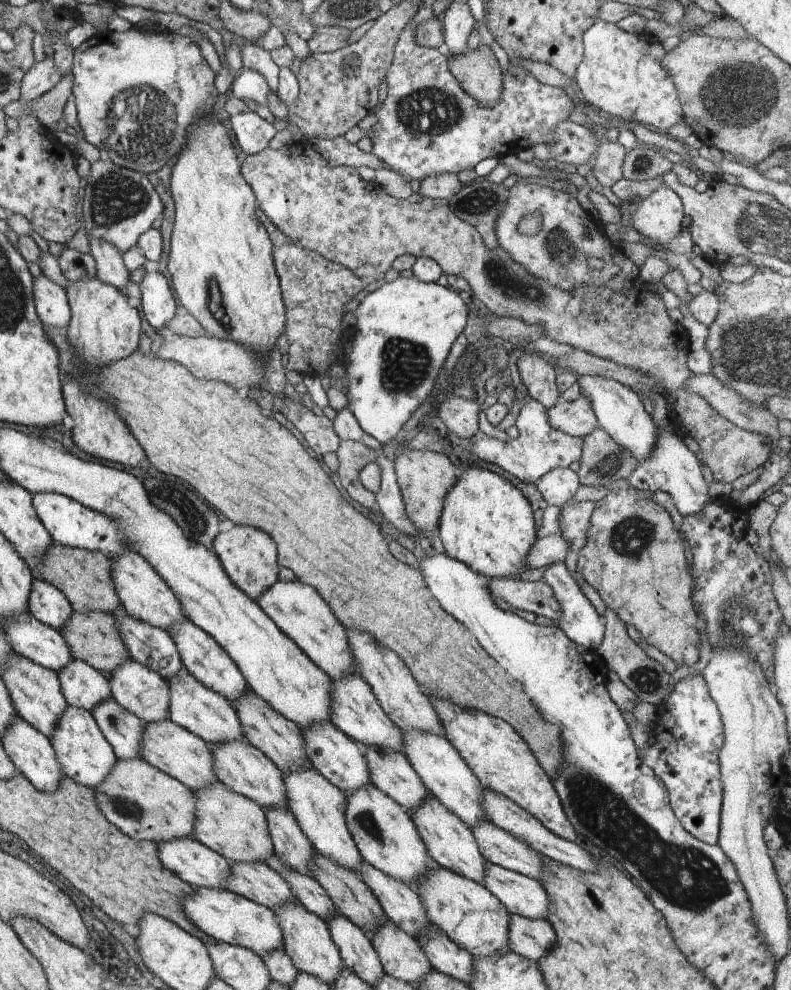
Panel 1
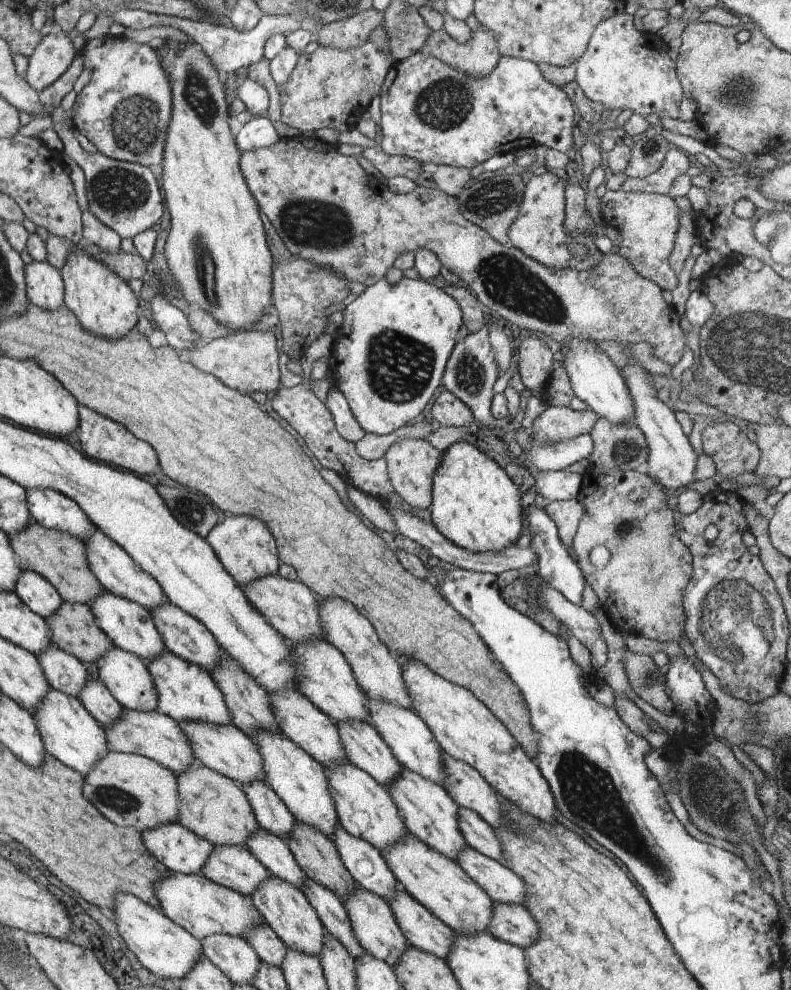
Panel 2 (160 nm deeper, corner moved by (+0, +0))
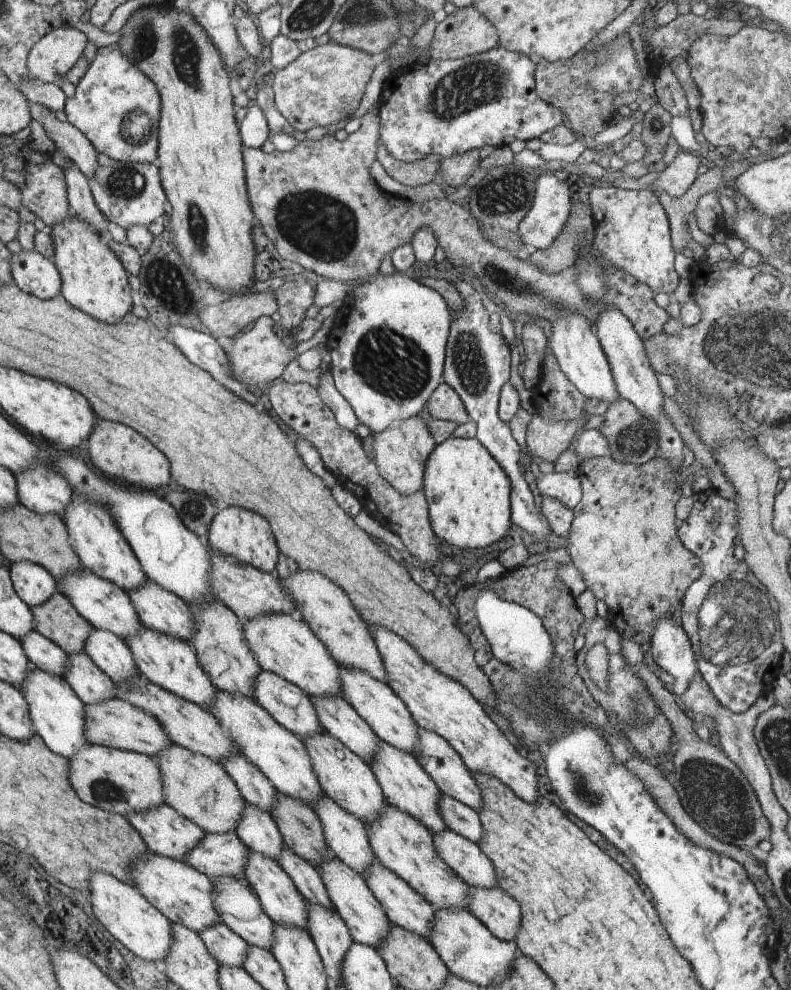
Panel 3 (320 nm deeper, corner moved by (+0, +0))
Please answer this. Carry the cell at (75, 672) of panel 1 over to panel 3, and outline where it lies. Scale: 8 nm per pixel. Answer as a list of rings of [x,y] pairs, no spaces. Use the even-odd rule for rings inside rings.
[[[35,630],[30,635],[24,636],[20,641],[32,666],[38,668],[38,670],[50,672],[54,676],[64,676],[66,666],[68,666],[68,655],[60,646]]]

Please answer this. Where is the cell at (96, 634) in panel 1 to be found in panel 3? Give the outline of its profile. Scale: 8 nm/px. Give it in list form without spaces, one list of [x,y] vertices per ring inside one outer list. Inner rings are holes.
[[[56,592],[46,604],[32,609],[35,631],[60,646],[66,655],[85,652],[87,640],[94,630],[66,593]]]

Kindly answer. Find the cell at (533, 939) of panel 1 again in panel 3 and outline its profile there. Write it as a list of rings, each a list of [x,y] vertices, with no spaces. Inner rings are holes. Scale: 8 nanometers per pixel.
[[[470,887],[468,910],[498,940],[515,941],[522,924],[517,901],[503,889]]]

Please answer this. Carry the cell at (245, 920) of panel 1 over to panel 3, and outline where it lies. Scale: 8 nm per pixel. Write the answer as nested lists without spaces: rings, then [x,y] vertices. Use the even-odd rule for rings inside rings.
[[[149,850],[148,860],[139,860],[132,864],[131,876],[134,877],[135,888],[172,924],[179,923],[199,933],[215,923],[222,923],[211,896],[212,879],[186,861],[164,858]]]

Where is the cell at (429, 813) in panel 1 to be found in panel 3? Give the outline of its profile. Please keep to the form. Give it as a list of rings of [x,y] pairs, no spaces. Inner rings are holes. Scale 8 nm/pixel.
[[[380,740],[376,756],[368,764],[376,776],[376,781],[380,784],[382,792],[384,792],[387,803],[392,804],[394,808],[398,808],[400,812],[406,812],[408,816],[416,818],[416,822],[424,824],[424,828],[431,835],[438,834],[442,830],[448,830],[440,815],[440,808],[438,808],[442,794],[438,786],[432,781],[432,778],[418,764],[415,756],[406,754],[406,752],[400,752],[398,748]]]

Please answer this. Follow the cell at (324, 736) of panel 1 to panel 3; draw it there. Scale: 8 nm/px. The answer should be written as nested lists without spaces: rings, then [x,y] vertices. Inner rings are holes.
[[[262,671],[262,674],[256,678],[253,696],[255,697],[255,702],[268,712],[280,726],[290,730],[292,734],[302,741],[325,731],[322,724],[320,724],[320,718],[318,718],[316,708],[314,708],[309,696],[300,690],[296,684],[288,683],[288,680],[280,678],[280,676],[272,672]]]

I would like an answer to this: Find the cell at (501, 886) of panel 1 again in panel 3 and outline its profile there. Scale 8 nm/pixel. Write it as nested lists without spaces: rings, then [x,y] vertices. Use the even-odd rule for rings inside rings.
[[[449,829],[432,835],[432,843],[438,856],[470,887],[498,887],[494,864],[481,850],[479,843]]]

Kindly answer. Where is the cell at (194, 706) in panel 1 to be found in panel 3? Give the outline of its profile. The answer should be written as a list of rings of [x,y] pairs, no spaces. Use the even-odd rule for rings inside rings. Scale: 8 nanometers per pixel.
[[[143,627],[143,631],[138,636],[126,638],[126,644],[130,646],[135,656],[139,673],[152,684],[159,685],[160,688],[172,692],[174,696],[184,698],[192,704],[199,705],[200,708],[212,708],[219,690],[215,688],[211,678],[199,664],[198,654],[188,641],[178,640],[174,636],[166,636],[166,634]]]

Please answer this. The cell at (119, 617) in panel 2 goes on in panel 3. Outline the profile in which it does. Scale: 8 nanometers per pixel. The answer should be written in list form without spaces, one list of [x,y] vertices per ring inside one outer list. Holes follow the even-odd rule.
[[[85,567],[80,572],[72,572],[72,576],[62,580],[57,592],[67,594],[72,605],[90,622],[94,630],[108,630],[125,642],[126,638],[138,636],[143,631],[143,622],[140,621],[139,612],[132,604],[129,594],[120,589],[118,585],[112,584],[111,581],[87,571]]]

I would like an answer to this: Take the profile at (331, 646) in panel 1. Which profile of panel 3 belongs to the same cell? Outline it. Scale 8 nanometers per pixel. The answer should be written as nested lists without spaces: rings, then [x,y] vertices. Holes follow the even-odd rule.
[[[211,550],[213,557],[212,588],[215,589],[216,598],[227,606],[241,620],[254,620],[258,616],[268,614],[286,614],[296,616],[296,600],[286,592],[280,584],[280,578],[276,572],[266,573],[248,564],[238,564],[230,556],[220,556],[218,552]]]

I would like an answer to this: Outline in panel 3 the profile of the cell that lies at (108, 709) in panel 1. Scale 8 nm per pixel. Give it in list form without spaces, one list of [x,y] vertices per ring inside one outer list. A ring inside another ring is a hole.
[[[85,652],[68,655],[68,666],[63,678],[85,706],[117,698],[119,692],[111,678]]]

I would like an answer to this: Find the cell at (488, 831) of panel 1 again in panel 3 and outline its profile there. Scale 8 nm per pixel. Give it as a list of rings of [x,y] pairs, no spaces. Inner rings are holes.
[[[446,794],[440,796],[440,815],[444,824],[449,830],[472,840],[474,843],[480,843],[482,836],[484,836],[484,830],[479,818],[479,813],[470,808],[470,806],[462,804]]]

